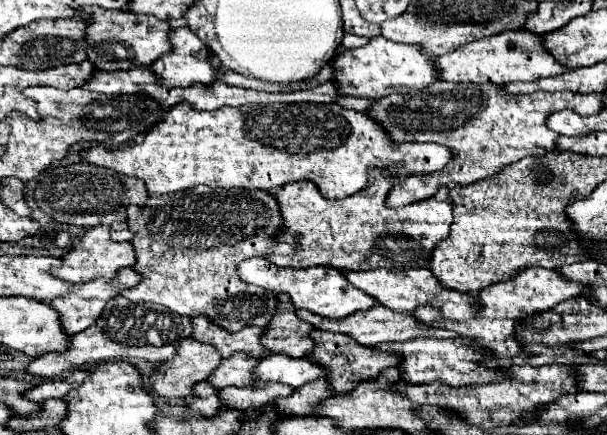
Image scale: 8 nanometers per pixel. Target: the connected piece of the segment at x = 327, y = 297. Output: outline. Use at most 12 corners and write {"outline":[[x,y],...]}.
{"outline":[[254,256],[244,282],[284,292],[296,308],[342,318],[378,304],[336,268],[278,268]]}

